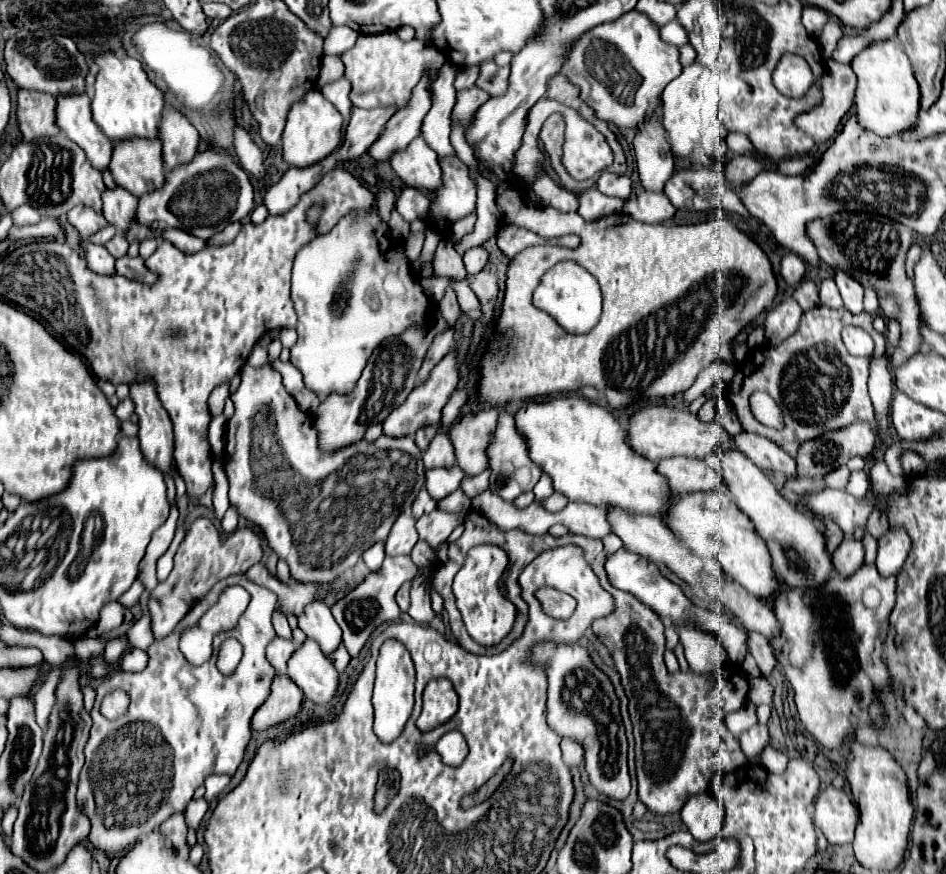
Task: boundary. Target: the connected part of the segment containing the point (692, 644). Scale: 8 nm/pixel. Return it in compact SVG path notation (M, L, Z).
M682 625L678 627L678 635L692 673L714 673L728 659L722 645L718 645L710 633L698 633L698 629Z

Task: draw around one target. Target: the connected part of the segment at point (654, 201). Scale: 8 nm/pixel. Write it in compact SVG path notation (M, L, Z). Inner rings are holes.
M642 191L636 199L626 201L626 213L642 223L664 223L672 219L676 209L664 193Z

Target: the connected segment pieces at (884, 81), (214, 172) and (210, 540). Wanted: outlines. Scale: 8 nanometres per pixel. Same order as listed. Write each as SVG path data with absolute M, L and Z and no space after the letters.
M892 41L876 43L852 59L852 69L858 77L856 113L862 125L878 135L902 135L912 131L920 111L920 87L912 73L912 65L902 49Z
M206 149L198 153L190 165L168 171L166 189L158 189L158 193L148 193L140 199L136 221L144 225L160 221L166 227L176 227L200 239L208 239L228 223L244 221L252 209L254 201L248 173L234 161L234 157L216 149Z
M198 517L186 531L186 537L178 547L170 577L150 593L148 609L152 617L154 639L160 641L168 637L174 631L174 625L178 625L178 621L186 615L186 611L196 601L200 601L218 581L236 573L246 573L260 559L262 559L260 539L254 535L252 529L244 527L236 529L230 537L220 537L220 531L208 517Z

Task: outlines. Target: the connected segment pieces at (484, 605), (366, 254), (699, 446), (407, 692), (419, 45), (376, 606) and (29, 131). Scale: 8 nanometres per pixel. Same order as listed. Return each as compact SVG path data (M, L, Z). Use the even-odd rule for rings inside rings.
M476 545L468 551L464 567L458 571L454 579L454 595L464 625L474 641L480 645L496 645L500 643L512 629L516 621L516 605L502 595L500 577L508 567L508 555L498 545Z
M376 197L370 209L348 213L338 221L338 225L334 225L332 231L326 235L316 235L296 253L292 269L292 301L298 313L298 341L290 349L290 363L300 369L306 387L320 399L328 397L330 393L352 393L372 351L384 339L398 337L410 325L414 325L414 315L428 317L428 311L434 309L434 303L412 275L404 243L396 239L390 233L390 227L380 219ZM372 215L378 217L378 223L370 223Z
M652 405L640 409L630 419L630 445L644 457L658 463L668 457L696 457L706 459L716 451L730 451L732 437L718 423L704 423L696 415L680 409L668 409L664 405Z
M388 639L380 647L372 705L374 705L374 733L380 737L380 741L392 743L402 733L414 707L414 667L408 651L396 639Z
M394 31L390 33L378 33L378 35L360 35L356 45L348 51L342 53L342 61L346 65L346 77L350 79L352 83L352 93L350 93L350 99L354 105L362 107L362 109L374 109L374 107L392 107L392 109L404 109L412 97L412 89L416 87L416 83L428 75L432 81L430 85L436 81L442 65L446 63L446 57L430 43L426 41L418 41L418 39L412 39L412 41L402 41L398 39L398 35Z
M386 557L382 563L382 569L378 573L370 573L364 583L360 583L356 589L352 589L346 597L342 597L334 607L332 615L338 621L342 633L344 633L344 647L352 657L360 653L372 631L392 619L400 617L400 607L394 599L396 591L404 581L412 581L418 573L418 567L412 563L410 557Z
M18 91L18 121L24 141L38 137L54 137L60 133L56 125L56 99L48 93Z

